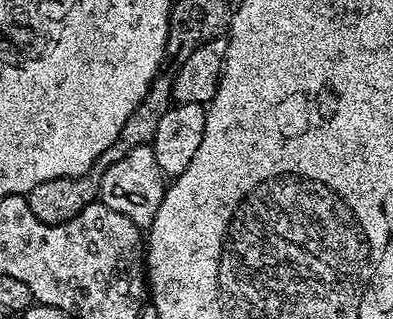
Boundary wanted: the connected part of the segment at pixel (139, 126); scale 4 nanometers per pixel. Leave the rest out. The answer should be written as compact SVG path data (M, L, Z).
M161 73L150 85L146 97L142 97L138 109L134 109L134 113L130 113L130 121L126 121L126 125L122 125L122 133L118 133L114 145L110 145L110 149L106 149L106 153L102 153L102 157L98 157L98 161L94 161L94 165L86 174L73 179L42 181L42 185L34 185L34 189L28 191L26 198L30 205L30 213L34 213L34 217L38 217L38 221L49 225L58 225L70 221L70 217L78 217L78 213L82 213L82 209L86 209L86 205L97 202L100 194L100 182L106 171L116 161L121 161L122 157L126 157L131 150L151 144L154 133L158 133L158 124L162 122L162 117L166 117L166 113L173 103L172 75Z

